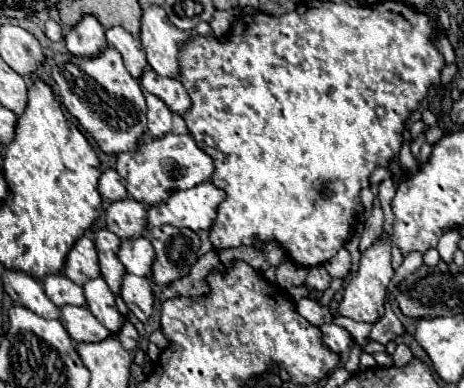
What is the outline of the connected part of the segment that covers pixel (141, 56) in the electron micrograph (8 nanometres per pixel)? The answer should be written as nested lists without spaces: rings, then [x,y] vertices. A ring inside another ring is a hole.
[[[111,27],[105,33],[107,33],[107,43],[121,53],[129,75],[139,79],[139,75],[143,75],[143,71],[147,71],[147,67],[149,67],[147,55],[141,49],[143,47],[141,41],[121,27]]]

